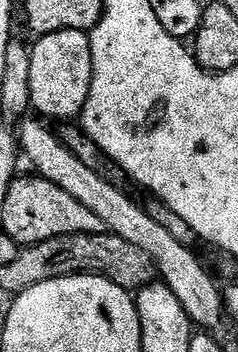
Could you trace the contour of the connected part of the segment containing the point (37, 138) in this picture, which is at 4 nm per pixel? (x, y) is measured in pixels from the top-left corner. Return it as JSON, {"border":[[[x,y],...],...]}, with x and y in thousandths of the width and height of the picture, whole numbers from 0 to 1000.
{"border":[[[164,341],[118,344],[84,366],[84,401],[76,389],[76,423],[101,446],[139,469],[147,489],[189,503],[227,531],[252,531],[307,565],[328,565],[361,599],[387,599],[424,642],[450,659],[475,662],[496,679],[529,679],[546,702],[580,702],[647,767],[668,795],[706,818],[739,852],[752,886],[773,889],[807,912],[891,912],[908,901],[908,875],[933,866],[933,832],[891,801],[882,784],[857,776],[857,764],[807,730],[803,719],[765,696],[735,668],[706,673],[689,662],[693,636],[655,631],[605,594],[584,594],[521,548],[500,548],[454,509],[429,509],[395,486],[353,474],[315,449],[294,426],[273,423],[256,392],[231,378],[210,378]]]}

